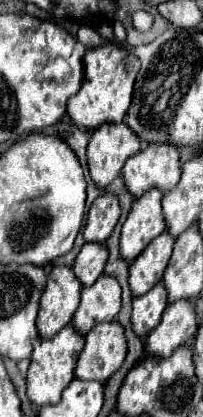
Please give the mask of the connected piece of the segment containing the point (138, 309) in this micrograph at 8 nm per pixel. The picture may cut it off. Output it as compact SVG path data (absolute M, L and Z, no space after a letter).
M161 282L155 284L145 296L139 296L133 300L131 324L133 324L133 330L137 332L137 336L145 338L153 328L157 328L165 306L167 306L165 286Z

